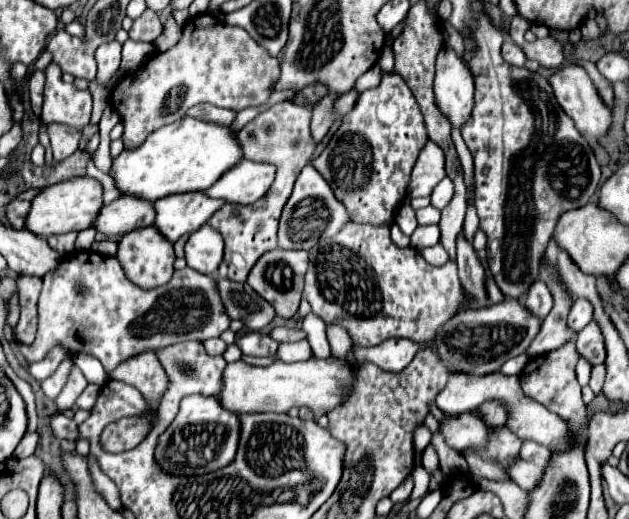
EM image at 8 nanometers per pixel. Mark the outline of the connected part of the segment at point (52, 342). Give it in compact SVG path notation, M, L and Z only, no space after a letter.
M74 252L74 256L68 256L58 264L56 272L48 272L43 281L44 286L38 300L39 331L36 340L30 346L16 340L16 346L24 354L28 364L44 360L52 348L62 346L72 354L92 354L102 362L106 372L112 372L120 362L128 360L128 356L138 356L140 352L154 352L158 348L166 348L186 340L216 338L230 324L230 318L220 304L214 278L200 274L188 266L184 270L176 270L168 284L154 290L144 290L124 276L124 268L116 260L116 256L102 256L98 252Z

